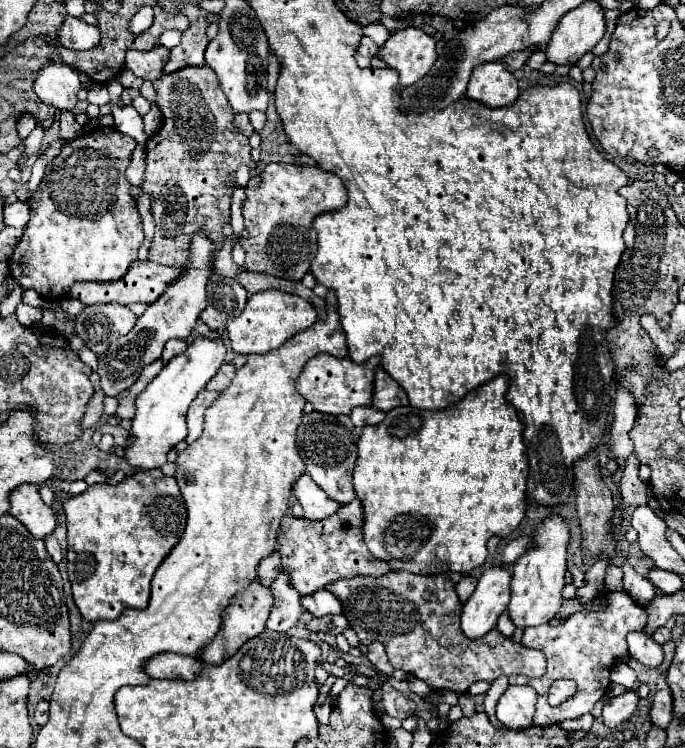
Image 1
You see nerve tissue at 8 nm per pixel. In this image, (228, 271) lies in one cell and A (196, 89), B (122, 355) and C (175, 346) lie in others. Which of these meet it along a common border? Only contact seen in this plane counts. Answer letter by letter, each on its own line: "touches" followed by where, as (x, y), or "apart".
A: touches (221, 246)
B: touches (211, 262)
C: apart

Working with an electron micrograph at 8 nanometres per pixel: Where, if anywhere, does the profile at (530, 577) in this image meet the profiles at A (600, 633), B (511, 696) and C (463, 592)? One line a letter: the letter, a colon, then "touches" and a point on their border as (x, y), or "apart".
A: touches (535, 626)
B: apart
C: apart

